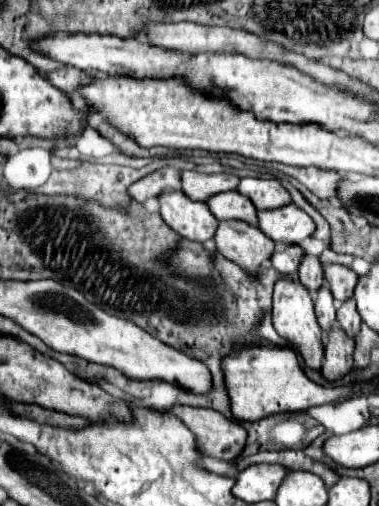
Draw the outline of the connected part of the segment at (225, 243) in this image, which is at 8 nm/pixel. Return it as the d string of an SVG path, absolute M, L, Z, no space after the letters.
M223 220L213 236L215 248L227 260L239 264L247 272L255 270L269 260L275 244L271 238L263 236L257 226L241 220Z

